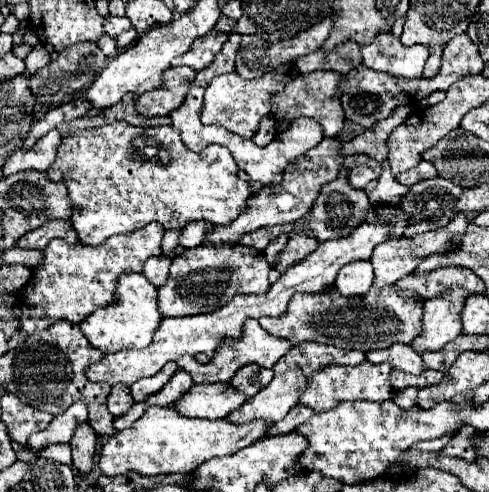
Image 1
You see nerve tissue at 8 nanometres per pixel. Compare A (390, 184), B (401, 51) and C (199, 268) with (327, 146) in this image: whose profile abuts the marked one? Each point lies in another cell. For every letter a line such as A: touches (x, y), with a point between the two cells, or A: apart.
A: apart
B: apart
C: touches (220, 244)

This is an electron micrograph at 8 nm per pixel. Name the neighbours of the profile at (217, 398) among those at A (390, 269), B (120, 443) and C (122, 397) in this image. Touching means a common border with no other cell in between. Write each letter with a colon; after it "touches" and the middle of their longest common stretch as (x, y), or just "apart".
A: apart
B: touches (194, 417)
C: apart

